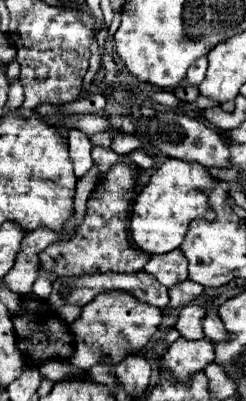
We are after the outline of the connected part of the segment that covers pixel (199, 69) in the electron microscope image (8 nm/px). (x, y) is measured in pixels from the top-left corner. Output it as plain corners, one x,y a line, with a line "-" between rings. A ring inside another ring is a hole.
202,56
202,58
198,58
198,60
188,68
188,78
186,78
186,80
188,80
190,84
198,86
198,84
204,80
206,70
208,70
208,60
206,60
206,56

